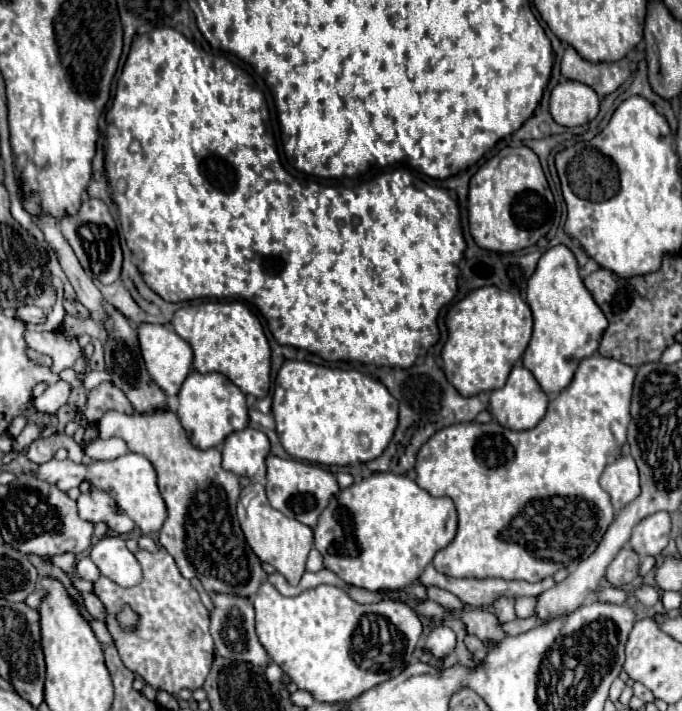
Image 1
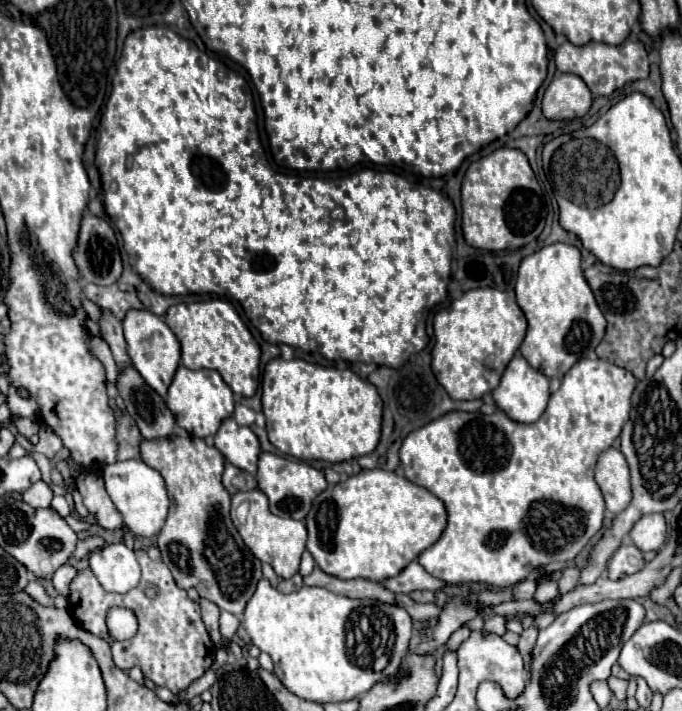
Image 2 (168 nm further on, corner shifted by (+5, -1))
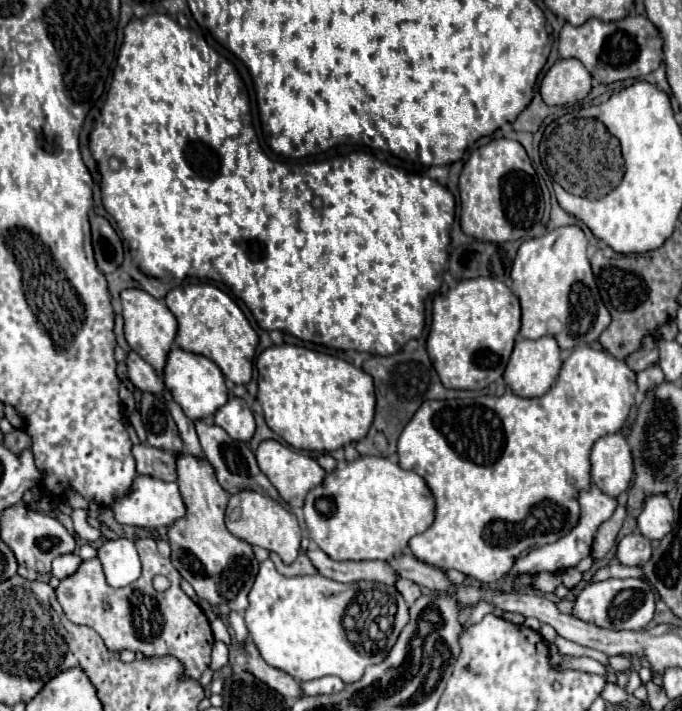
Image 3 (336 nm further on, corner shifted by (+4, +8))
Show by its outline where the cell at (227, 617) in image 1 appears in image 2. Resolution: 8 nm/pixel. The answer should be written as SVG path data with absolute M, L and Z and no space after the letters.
M221 611L221 619L219 619L219 623L221 623L221 635L227 637L227 639L231 639L231 637L235 635L235 631L237 631L237 627L239 627L241 621L239 621L233 613L229 613L229 611Z

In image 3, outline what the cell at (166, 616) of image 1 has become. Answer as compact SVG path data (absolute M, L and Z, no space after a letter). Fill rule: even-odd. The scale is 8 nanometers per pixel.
M140 538L136 540L136 546L138 550L144 550L144 566L142 576L134 584L126 588L108 586L98 558L92 558L84 560L76 574L60 580L60 586L56 588L58 602L62 604L70 622L94 628L110 652L118 654L122 650L132 650L144 652L146 656L170 654L182 662L184 678L198 680L210 664L214 644L210 622L202 608L182 592L182 576L174 570L168 558L158 554L156 542L152 538ZM156 574L164 574L170 580L170 588L166 592L156 592L152 588L152 578Z

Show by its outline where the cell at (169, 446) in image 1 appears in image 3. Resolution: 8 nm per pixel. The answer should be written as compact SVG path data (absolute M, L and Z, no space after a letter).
M190 452L176 454L176 470L178 470L180 494L182 494L182 500L186 504L186 514L182 518L178 518L168 528L168 542L170 542L170 548L172 548L172 556L170 556L172 566L182 574L184 580L188 580L192 584L198 598L206 600L212 608L216 608L220 604L228 604L234 612L242 614L248 606L248 592L254 584L260 562L256 560L252 546L248 542L234 538L224 526L224 510L226 510L230 494L218 484L216 472L204 456L192 456Z

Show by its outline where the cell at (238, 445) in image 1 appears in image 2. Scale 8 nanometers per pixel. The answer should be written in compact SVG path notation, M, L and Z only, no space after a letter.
M233 417L225 419L215 433L215 447L223 453L223 457L239 469L249 473L257 471L257 457L261 453L259 439L249 427L241 427Z

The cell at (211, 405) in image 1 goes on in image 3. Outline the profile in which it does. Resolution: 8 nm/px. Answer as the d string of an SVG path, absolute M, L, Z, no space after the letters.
M174 346L168 354L166 368L164 368L164 386L172 392L174 400L180 404L184 414L192 420L204 420L208 416L214 416L228 402L228 388L222 370L210 358L184 352L178 346Z

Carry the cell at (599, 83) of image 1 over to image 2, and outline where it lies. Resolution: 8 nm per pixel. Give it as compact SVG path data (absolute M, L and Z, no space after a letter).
M629 39L623 41L621 45L589 41L587 45L581 45L581 47L565 41L555 51L555 63L561 73L579 75L591 89L593 97L611 95L613 91L621 89L625 83L645 79L649 75L649 55L647 55L645 45L641 41L629 41Z

